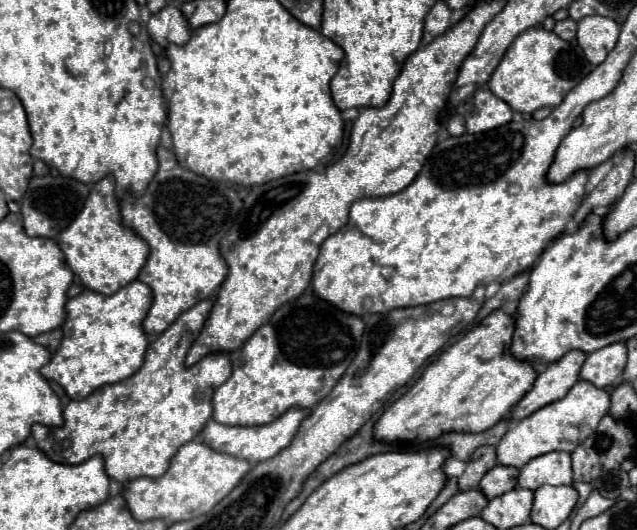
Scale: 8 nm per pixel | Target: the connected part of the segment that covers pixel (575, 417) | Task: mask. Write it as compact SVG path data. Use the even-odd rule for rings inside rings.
M579 380L565 398L551 402L541 410L537 410L535 414L513 424L497 444L497 462L503 466L521 468L531 458L537 458L547 452L555 452L555 450L573 452L597 428L597 424L607 414L607 410L609 410L607 390L591 386L591 382Z

